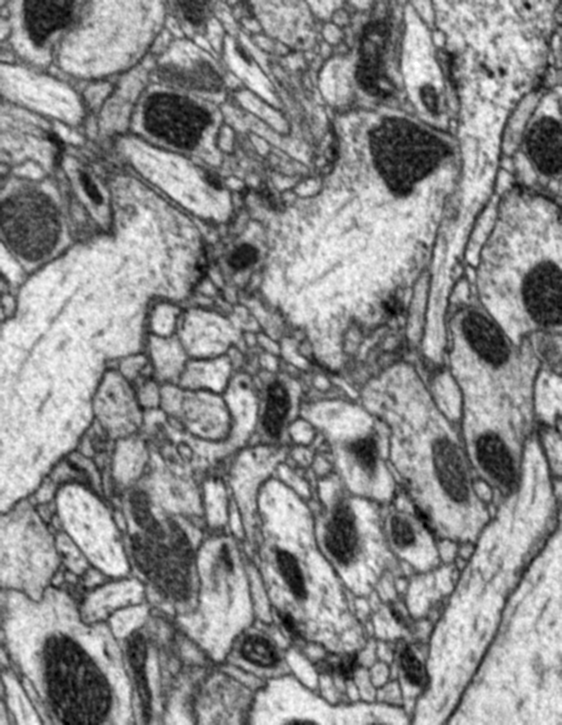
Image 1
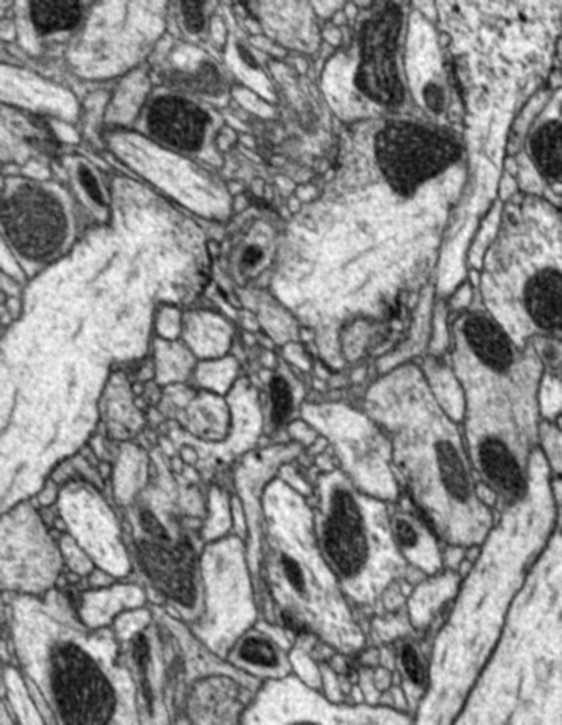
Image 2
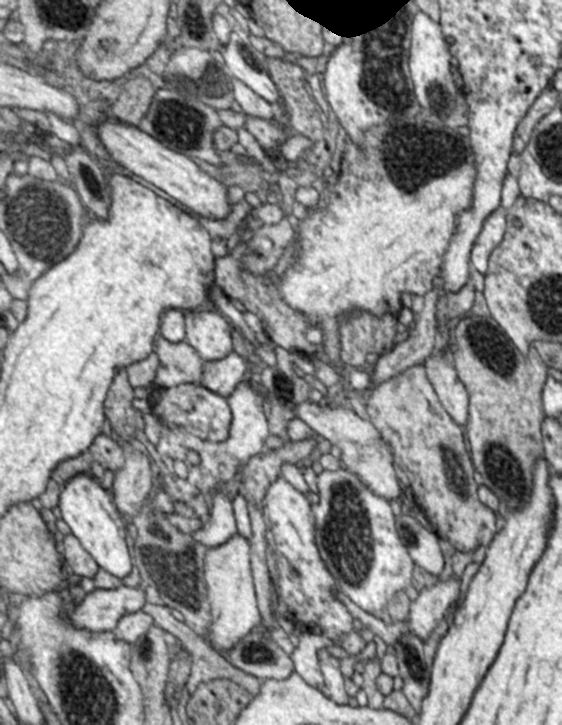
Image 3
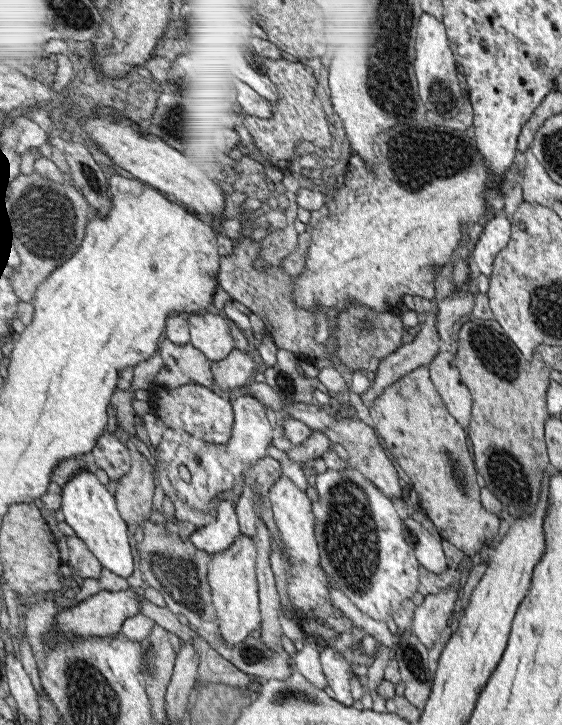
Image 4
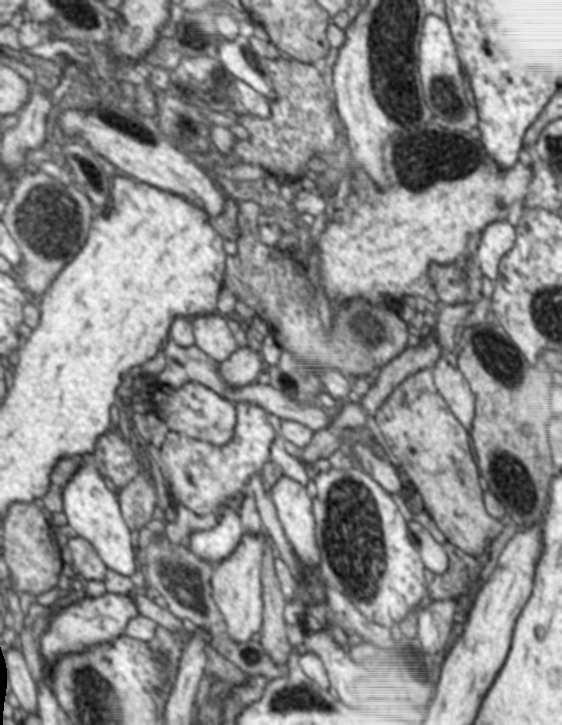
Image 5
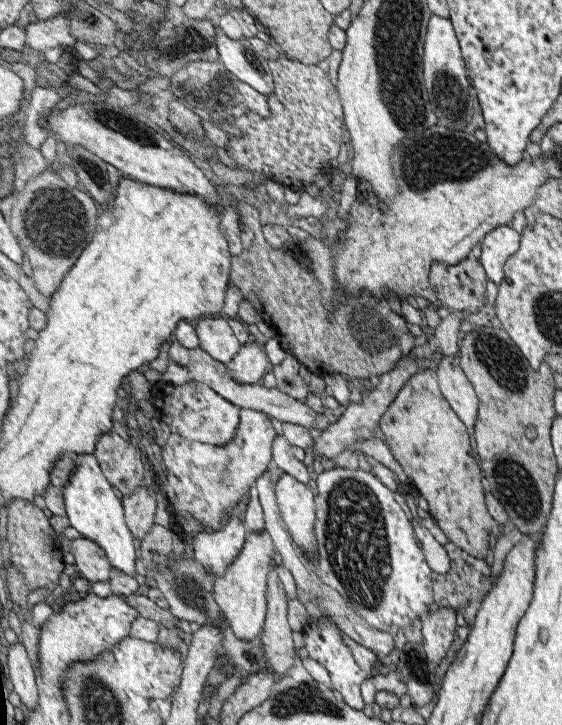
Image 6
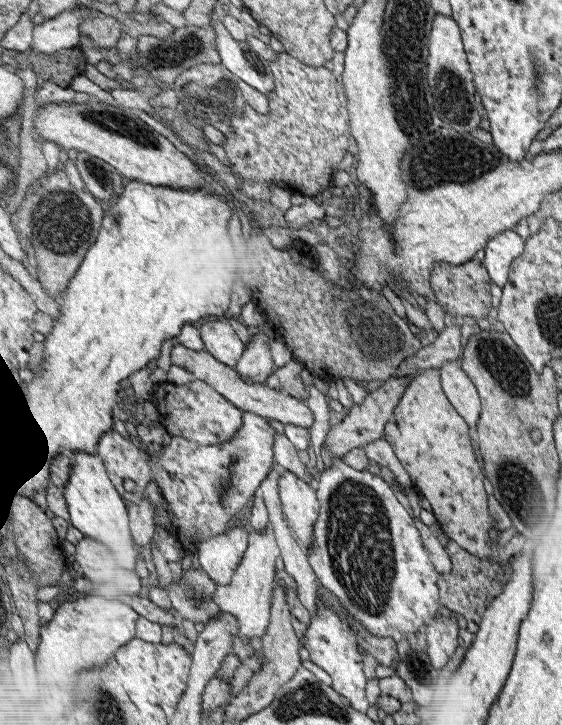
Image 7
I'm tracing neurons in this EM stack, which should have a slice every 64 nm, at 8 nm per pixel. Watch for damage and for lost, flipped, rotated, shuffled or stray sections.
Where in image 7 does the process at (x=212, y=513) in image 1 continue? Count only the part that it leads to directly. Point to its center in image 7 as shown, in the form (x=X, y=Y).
(x=220, y=557)

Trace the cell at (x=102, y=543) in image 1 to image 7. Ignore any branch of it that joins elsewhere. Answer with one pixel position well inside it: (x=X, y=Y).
(x=97, y=507)

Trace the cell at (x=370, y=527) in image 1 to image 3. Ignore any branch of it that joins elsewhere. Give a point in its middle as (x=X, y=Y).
(x=357, y=533)

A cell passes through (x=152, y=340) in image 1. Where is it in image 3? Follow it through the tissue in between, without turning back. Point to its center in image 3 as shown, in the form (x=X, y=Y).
(x=181, y=364)

